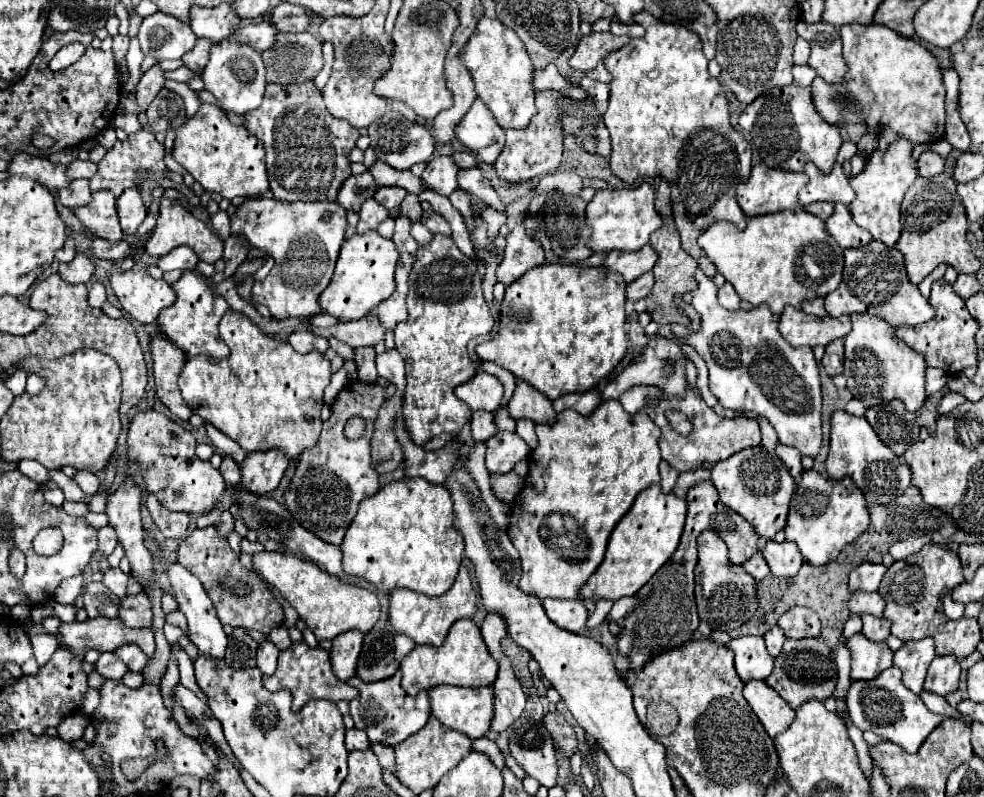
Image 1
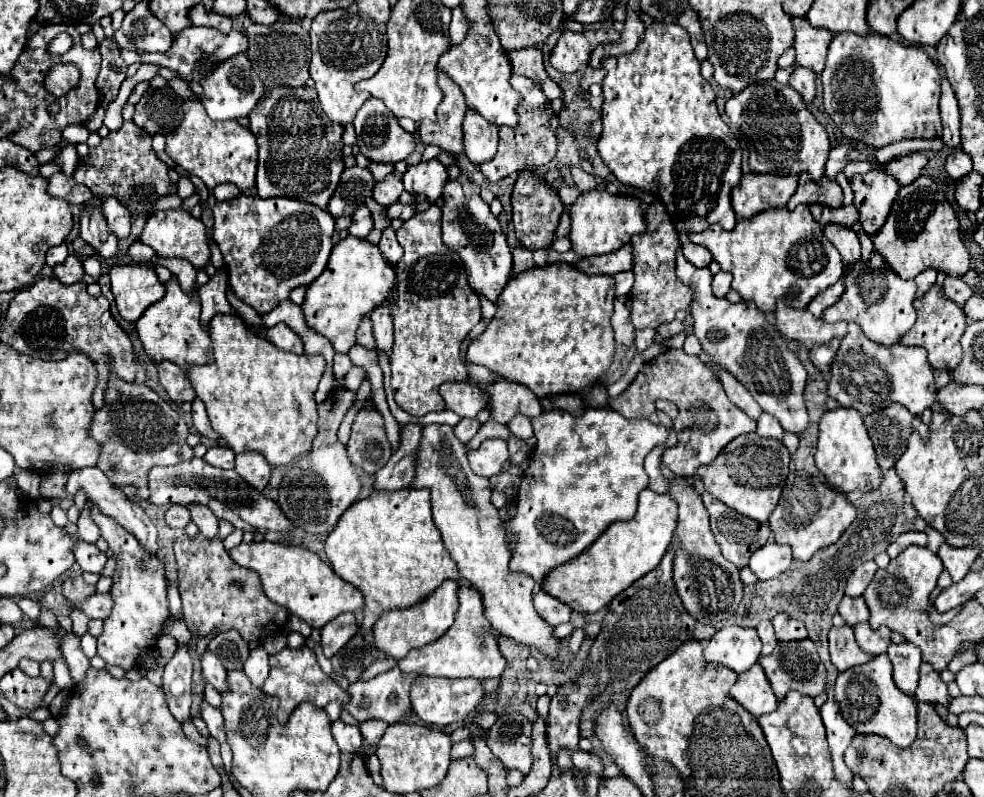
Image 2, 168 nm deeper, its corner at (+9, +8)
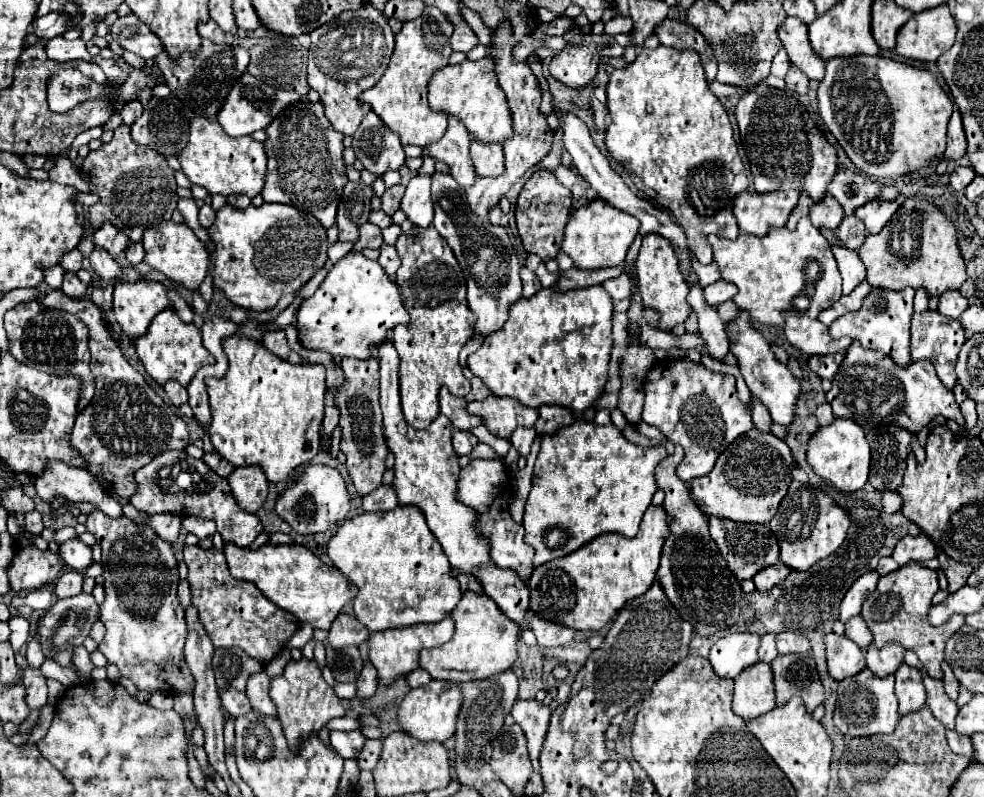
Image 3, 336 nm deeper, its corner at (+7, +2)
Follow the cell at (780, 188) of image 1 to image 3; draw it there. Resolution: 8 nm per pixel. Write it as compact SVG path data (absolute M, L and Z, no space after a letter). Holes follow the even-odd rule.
M795 189L773 193L745 191L735 199L733 215L743 233L763 237L769 233L769 229L783 227L787 223L797 199L799 193Z

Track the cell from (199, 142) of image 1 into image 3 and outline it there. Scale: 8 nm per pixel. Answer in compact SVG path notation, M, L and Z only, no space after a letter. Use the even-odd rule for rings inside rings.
M195 117L191 121L191 133L187 147L177 155L183 173L195 185L205 187L211 195L233 195L241 193L247 197L255 197L261 193L265 185L265 169L267 155L263 143L253 137L225 137L225 131L213 117Z

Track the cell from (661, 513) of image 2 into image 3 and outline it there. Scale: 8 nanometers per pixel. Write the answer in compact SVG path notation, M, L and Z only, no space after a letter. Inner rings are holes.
M649 507L635 537L605 533L575 553L553 559L547 565L537 565L529 579L529 609L545 621L553 621L575 631L603 629L615 619L617 611L621 611L627 601L641 597L655 583L661 545L667 535L665 509Z

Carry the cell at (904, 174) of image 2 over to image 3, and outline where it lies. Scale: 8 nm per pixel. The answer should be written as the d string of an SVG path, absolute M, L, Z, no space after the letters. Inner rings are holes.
M849 169L837 171L837 175L827 187L827 193L841 203L845 215L853 215L855 209L859 209L869 201L875 201L875 199L891 201L899 197L895 185L873 181L871 177L857 175Z

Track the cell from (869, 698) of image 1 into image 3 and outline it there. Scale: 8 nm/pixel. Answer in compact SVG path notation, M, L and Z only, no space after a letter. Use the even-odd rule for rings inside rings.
M869 669L839 681L837 689L837 707L835 707L835 725L847 737L865 737L877 733L893 733L901 715L897 713L897 697L895 697L895 679L885 677L879 679Z

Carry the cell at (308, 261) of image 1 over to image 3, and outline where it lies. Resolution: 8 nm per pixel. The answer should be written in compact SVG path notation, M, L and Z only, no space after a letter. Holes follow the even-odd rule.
M263 203L261 207L249 205L247 209L235 209L231 205L225 205L217 211L217 219L207 229L207 235L215 245L215 263L211 269L213 287L221 291L235 307L257 313L271 311L283 293L301 289L327 261L329 243L323 225L315 217L309 217L309 213L301 213L291 205Z

